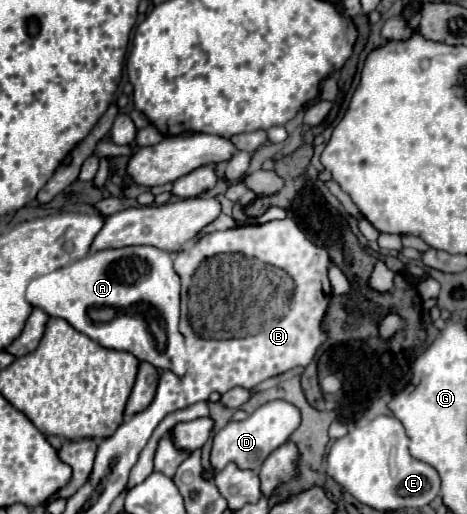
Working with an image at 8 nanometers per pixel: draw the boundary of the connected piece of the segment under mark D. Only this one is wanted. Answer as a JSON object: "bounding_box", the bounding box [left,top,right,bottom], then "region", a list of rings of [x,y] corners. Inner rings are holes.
{"bounding_box":[210,401,300,471],"region":[[[270,401],[262,407],[258,407],[252,415],[248,415],[244,421],[232,421],[222,431],[216,433],[212,453],[210,453],[210,465],[220,471],[228,463],[236,463],[240,469],[256,469],[260,471],[260,465],[264,459],[278,449],[282,443],[288,441],[288,437],[298,429],[300,425],[300,411],[288,401]]]}

